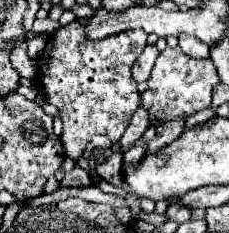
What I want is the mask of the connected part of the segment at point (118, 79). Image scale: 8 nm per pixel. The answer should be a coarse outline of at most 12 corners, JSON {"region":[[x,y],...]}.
{"region":[[147,33],[49,35],[35,83],[79,159],[121,139],[141,103],[131,67]]}

